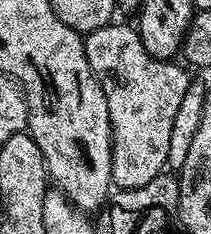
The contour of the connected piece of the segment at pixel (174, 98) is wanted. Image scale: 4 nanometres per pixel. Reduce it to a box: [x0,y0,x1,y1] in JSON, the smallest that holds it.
[84,22,191,189]

